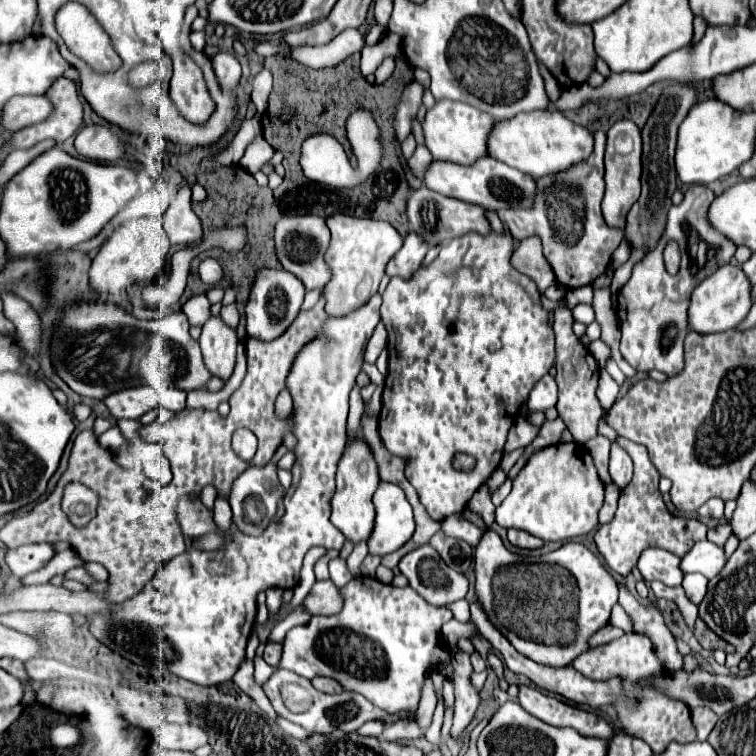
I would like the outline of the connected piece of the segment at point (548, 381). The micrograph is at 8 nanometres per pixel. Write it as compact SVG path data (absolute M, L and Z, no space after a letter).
M546 374L532 388L532 392L528 396L528 408L542 412L552 406L556 406L556 382L550 374Z

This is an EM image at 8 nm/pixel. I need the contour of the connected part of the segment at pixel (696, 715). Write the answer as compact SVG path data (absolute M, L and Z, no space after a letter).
M694 708L692 710L692 722L696 726L698 732L698 740L704 742L708 738L708 734L712 732L712 728L718 722L718 716L710 710L710 708Z

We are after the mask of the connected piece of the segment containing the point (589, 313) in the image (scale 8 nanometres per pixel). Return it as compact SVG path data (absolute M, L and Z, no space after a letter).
M576 304L576 306L572 308L572 318L574 318L576 322L590 324L590 322L594 322L594 310L592 310L590 304Z

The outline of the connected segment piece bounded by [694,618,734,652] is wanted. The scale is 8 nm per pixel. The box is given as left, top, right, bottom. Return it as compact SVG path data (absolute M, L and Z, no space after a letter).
M698 618L696 624L694 624L694 636L696 636L696 640L700 642L700 646L702 646L704 650L710 650L710 652L714 652L714 650L734 652L734 648L732 648L728 642L724 642L720 636L716 636L716 634L704 624L702 618Z

